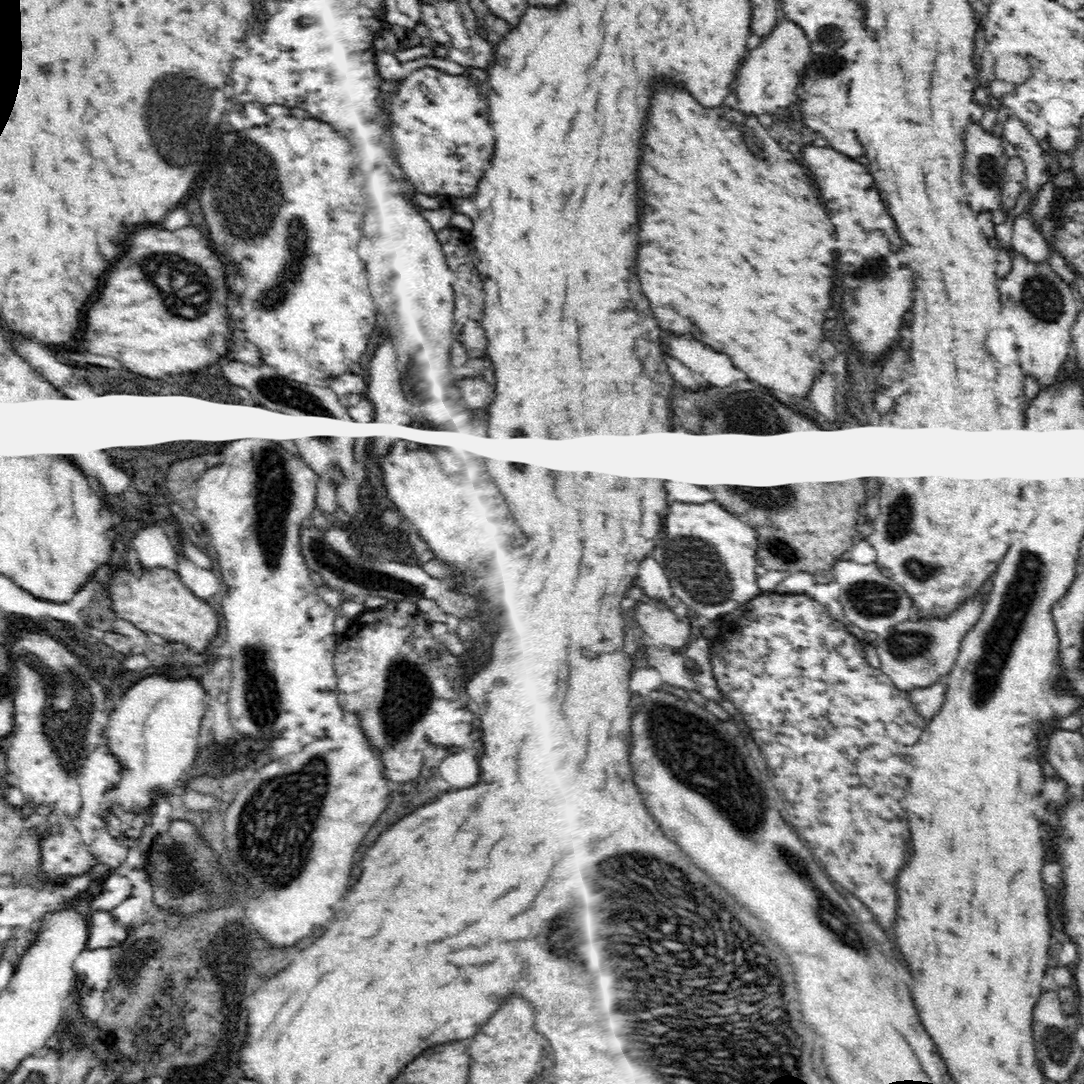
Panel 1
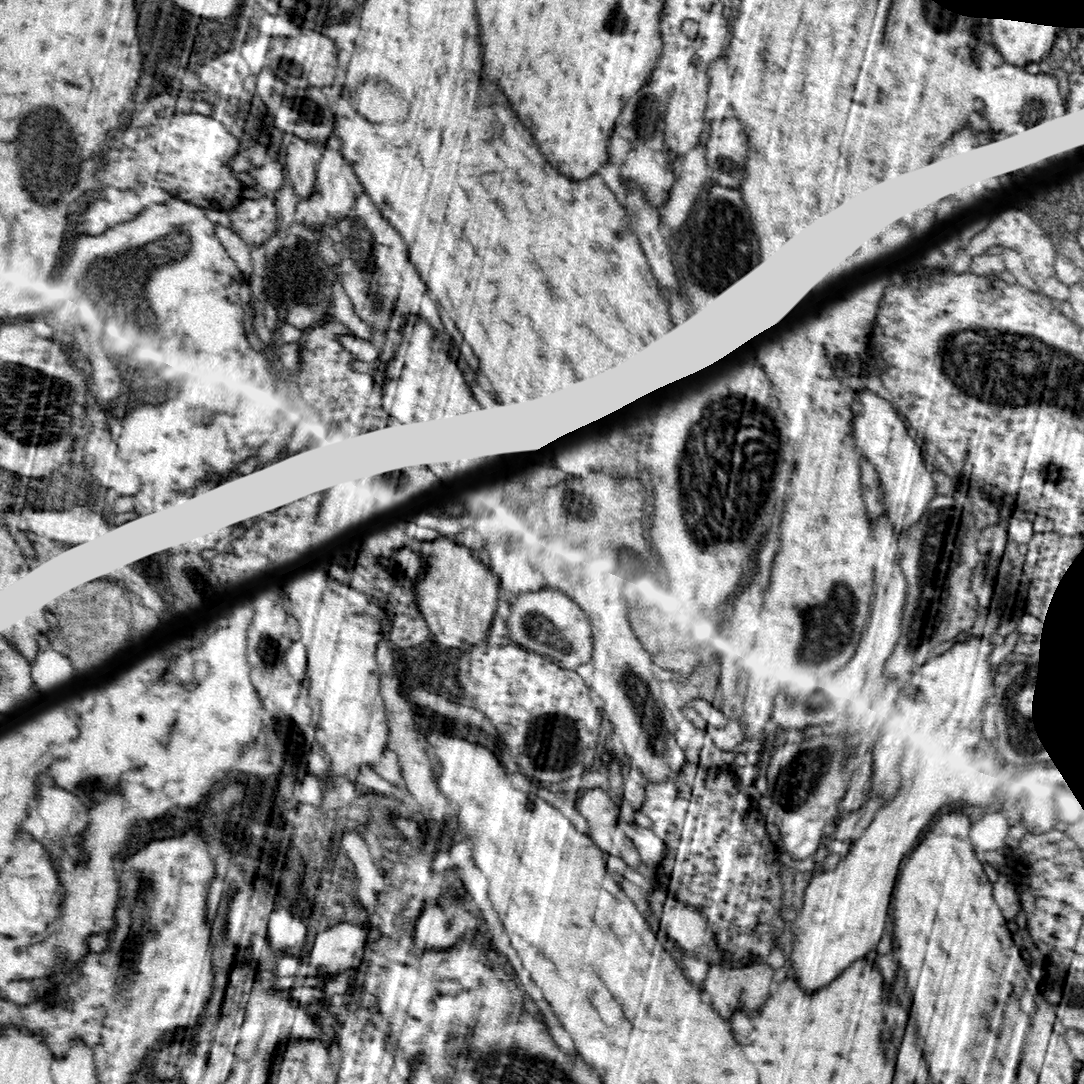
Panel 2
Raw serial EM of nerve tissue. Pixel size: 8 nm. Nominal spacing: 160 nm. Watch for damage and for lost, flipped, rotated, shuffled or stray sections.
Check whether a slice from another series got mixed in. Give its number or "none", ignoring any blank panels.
none

